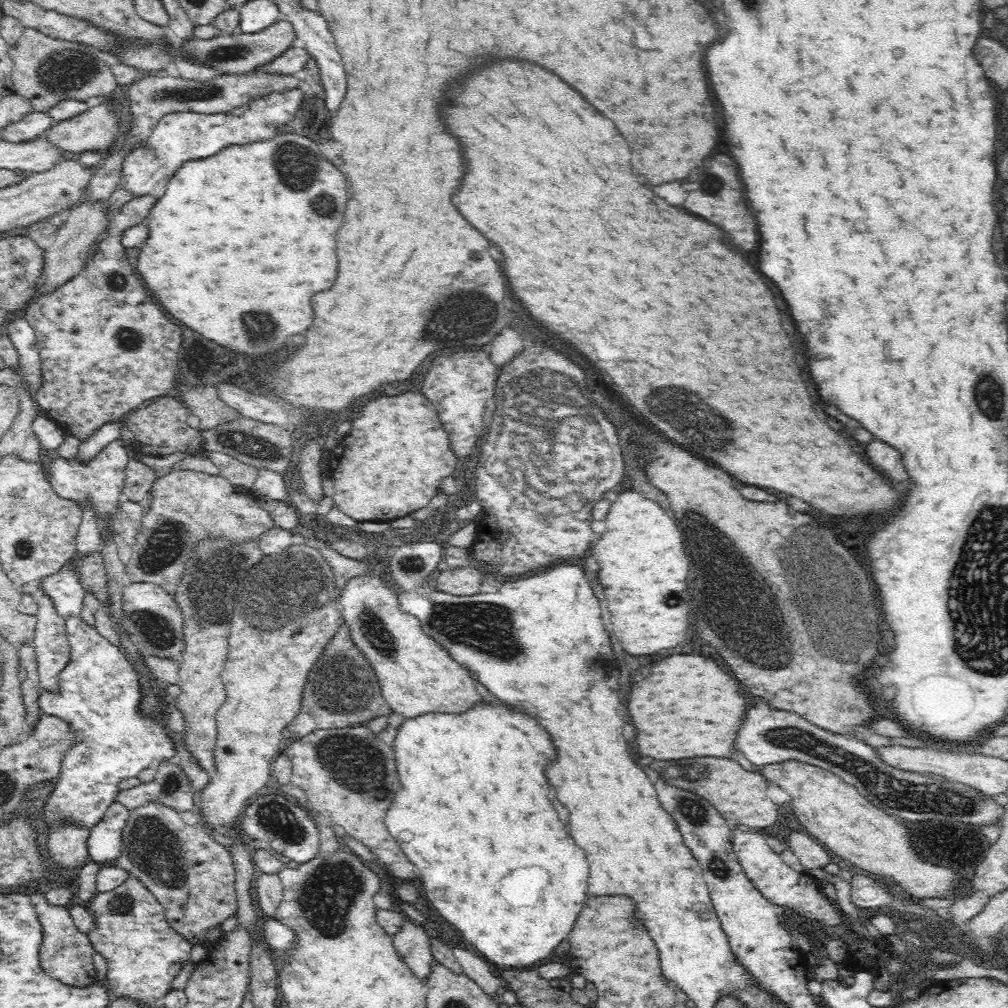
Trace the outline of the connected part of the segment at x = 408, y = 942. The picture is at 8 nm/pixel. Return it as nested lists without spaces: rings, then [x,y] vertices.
[[[406,920],[402,926],[401,932],[392,937],[395,951],[416,978],[425,980],[430,976],[432,965],[435,963],[435,958],[430,953],[430,939],[419,923]]]

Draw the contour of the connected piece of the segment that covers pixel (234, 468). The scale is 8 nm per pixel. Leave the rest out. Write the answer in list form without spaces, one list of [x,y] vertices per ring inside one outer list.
[[[199,449],[198,454],[204,454],[208,458],[208,462],[217,467],[219,475],[227,482],[242,489],[252,488],[257,475],[257,470],[253,466],[244,464],[218,451],[210,452]]]

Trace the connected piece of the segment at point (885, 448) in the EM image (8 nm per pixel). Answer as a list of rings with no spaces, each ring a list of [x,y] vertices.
[[[872,440],[866,444],[866,454],[892,480],[904,480],[908,476],[906,466],[902,464],[902,454],[896,448],[892,448],[890,444]]]

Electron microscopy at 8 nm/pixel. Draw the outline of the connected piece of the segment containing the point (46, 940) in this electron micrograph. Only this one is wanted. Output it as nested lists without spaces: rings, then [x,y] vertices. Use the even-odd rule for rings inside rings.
[[[36,889],[29,897],[42,926],[42,940],[39,948],[41,969],[48,976],[70,986],[88,988],[94,985],[97,980],[96,967],[91,957],[94,948],[89,938],[77,932],[76,927],[72,925],[67,907],[49,904],[44,897],[44,890],[41,889]]]

